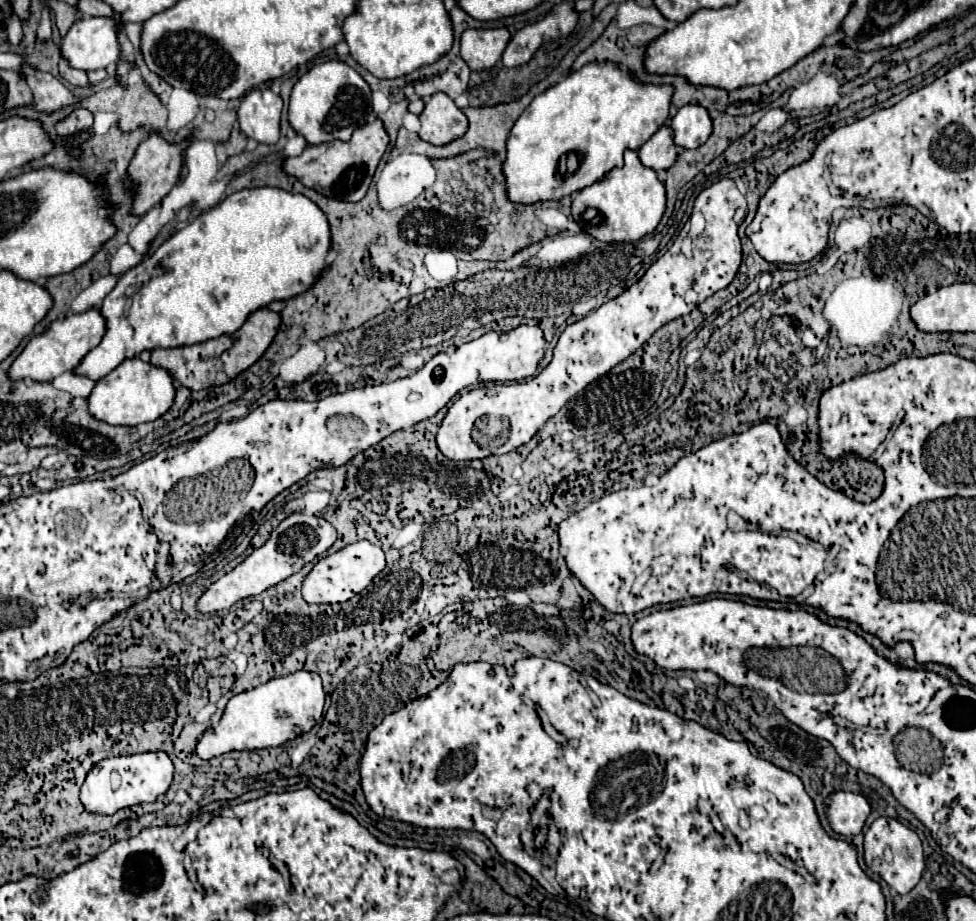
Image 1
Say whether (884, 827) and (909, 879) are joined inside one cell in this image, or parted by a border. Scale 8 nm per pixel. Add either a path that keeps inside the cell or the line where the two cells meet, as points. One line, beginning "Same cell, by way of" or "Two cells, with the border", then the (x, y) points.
Same cell, by way of (884, 833), (890, 839)

